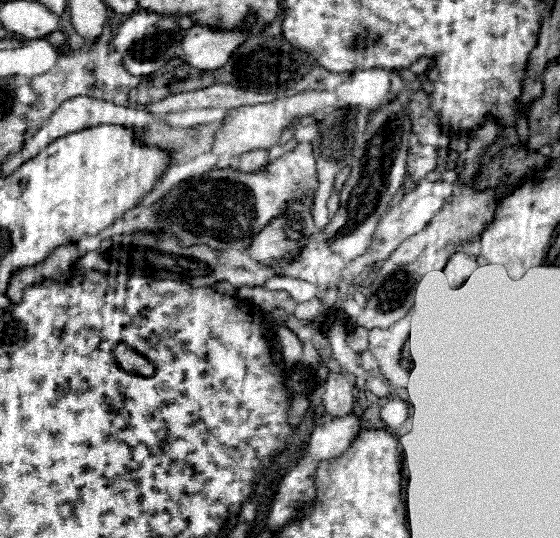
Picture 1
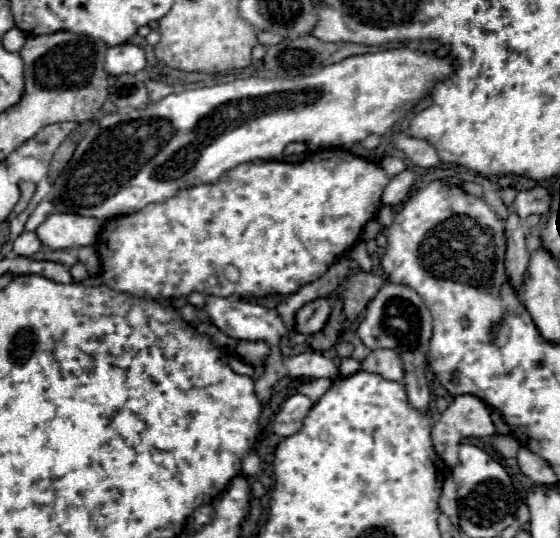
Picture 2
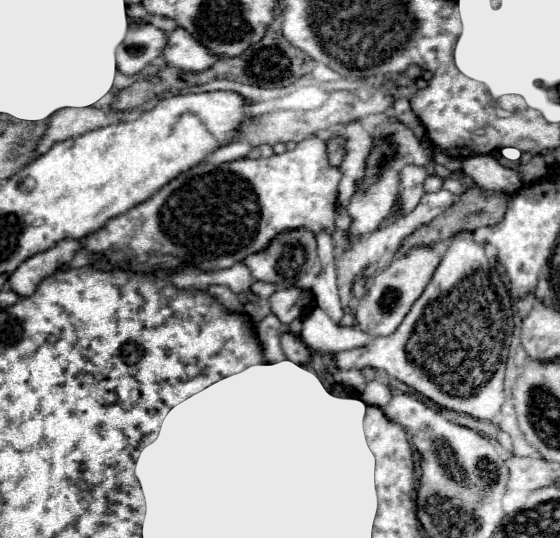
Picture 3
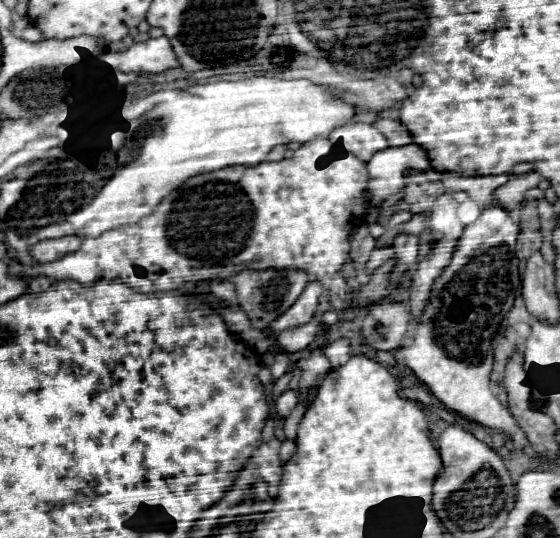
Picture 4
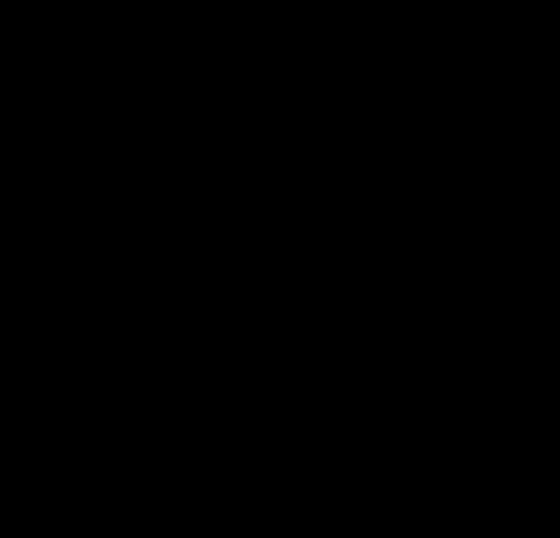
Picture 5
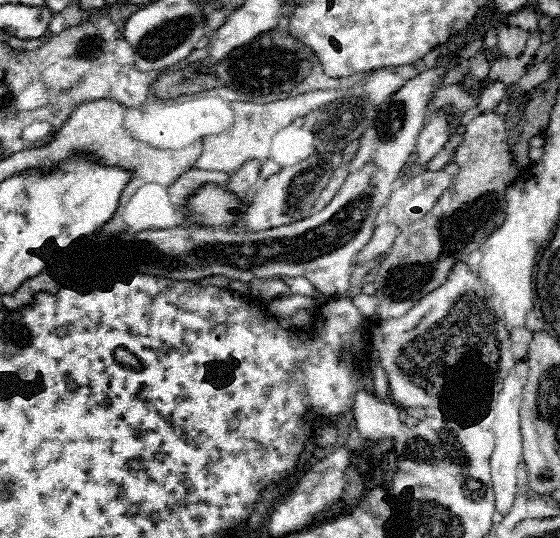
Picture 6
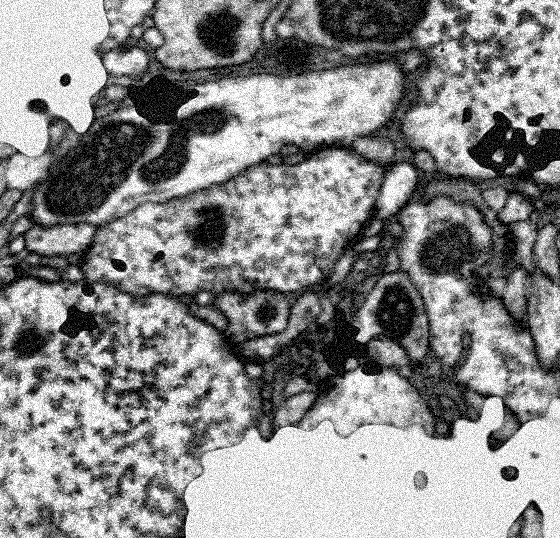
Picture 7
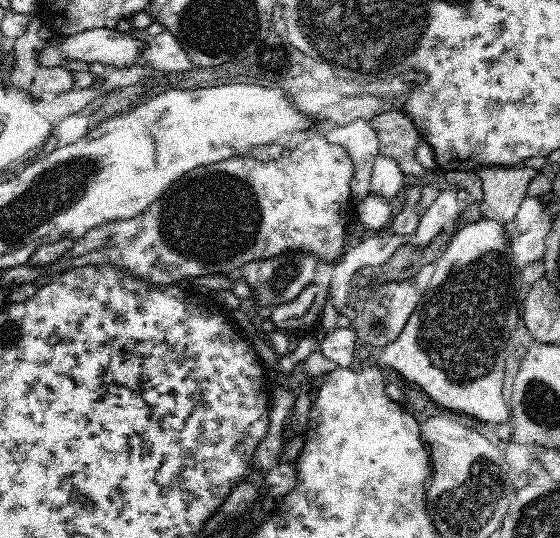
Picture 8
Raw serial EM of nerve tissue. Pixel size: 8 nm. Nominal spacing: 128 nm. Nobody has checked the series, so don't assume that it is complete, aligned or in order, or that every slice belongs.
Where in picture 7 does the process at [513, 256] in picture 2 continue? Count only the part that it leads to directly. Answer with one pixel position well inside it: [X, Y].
[515, 296]

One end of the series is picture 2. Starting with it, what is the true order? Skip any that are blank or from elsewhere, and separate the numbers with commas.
2, 7, 4, 8, 3, 1, 6

